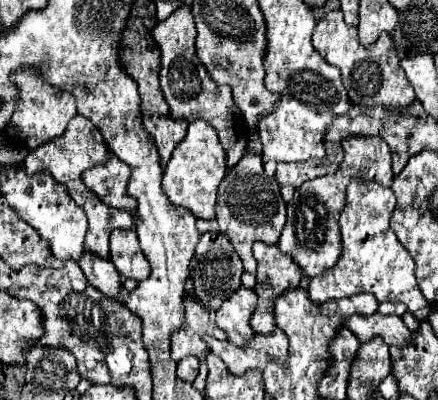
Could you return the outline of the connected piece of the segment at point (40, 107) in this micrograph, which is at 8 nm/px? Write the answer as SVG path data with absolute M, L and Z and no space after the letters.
M15 70L13 84L19 90L19 98L17 98L17 106L15 106L15 112L13 112L9 122L19 126L15 130L15 134L21 138L21 142L17 142L17 144L25 146L29 150L35 150L37 146L61 136L67 128L67 122L77 114L75 98L67 91L57 90L55 86L49 86L41 78L41 74L37 74L37 70Z

